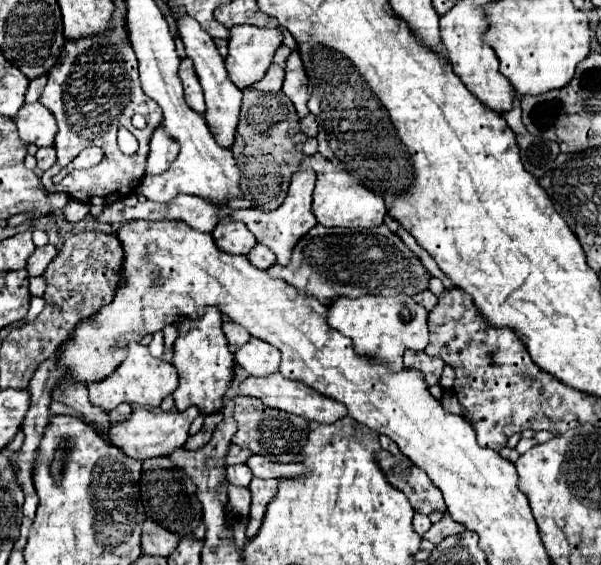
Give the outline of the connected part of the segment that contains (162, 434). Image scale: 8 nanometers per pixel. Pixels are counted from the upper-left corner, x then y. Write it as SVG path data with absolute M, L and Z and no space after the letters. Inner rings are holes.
M190 405L186 411L162 411L162 413L154 413L154 411L146 411L146 409L134 409L132 415L124 421L124 423L116 423L110 431L110 443L120 447L128 457L134 459L148 459L148 457L160 457L160 455L168 455L170 451L174 451L176 447L182 447L188 439L188 429L192 425L192 421L200 415L200 409L196 405Z

